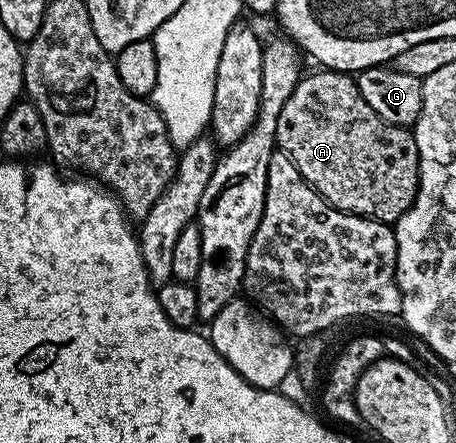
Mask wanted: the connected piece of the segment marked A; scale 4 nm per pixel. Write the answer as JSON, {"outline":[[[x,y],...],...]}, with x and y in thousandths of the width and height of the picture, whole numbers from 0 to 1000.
{"outline":[[[695,158],[678,172],[664,169],[654,183],[654,192],[640,203],[632,230],[623,230],[623,248],[614,248],[614,275],[605,275],[605,312],[601,314],[607,341],[627,352],[649,375],[654,391],[671,413],[684,418],[702,440],[717,451],[728,467],[741,470],[748,479],[770,479],[774,488],[798,488],[807,497],[829,497],[836,506],[866,508],[886,481],[901,476],[908,454],[917,449],[917,341],[912,339],[912,312],[899,289],[882,289],[875,280],[853,280],[842,275],[798,230],[798,221],[785,201],[785,183],[774,169],[754,163],[728,163],[721,158]]]}

